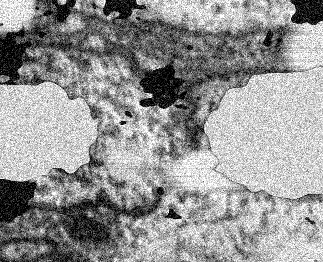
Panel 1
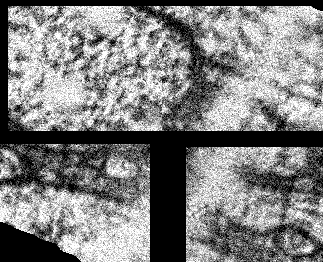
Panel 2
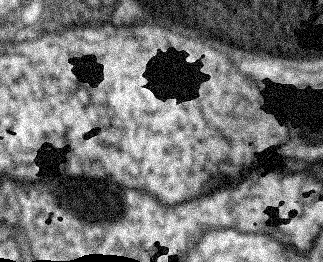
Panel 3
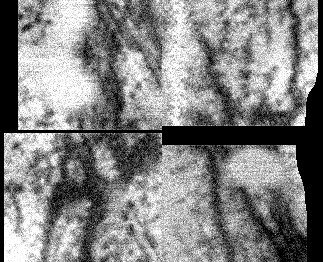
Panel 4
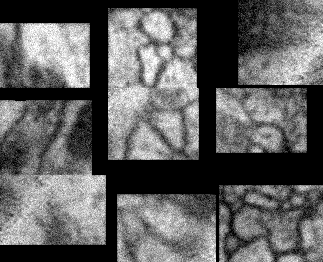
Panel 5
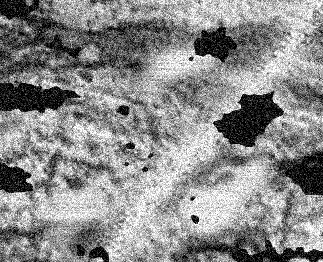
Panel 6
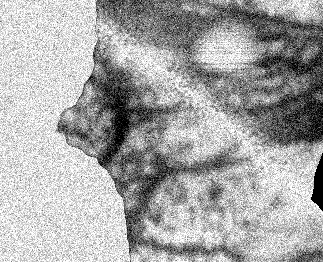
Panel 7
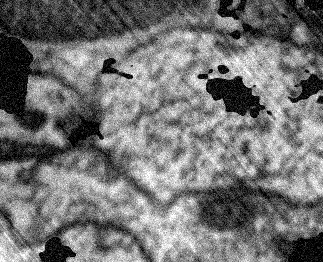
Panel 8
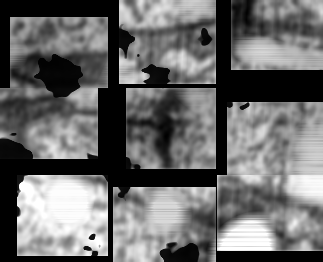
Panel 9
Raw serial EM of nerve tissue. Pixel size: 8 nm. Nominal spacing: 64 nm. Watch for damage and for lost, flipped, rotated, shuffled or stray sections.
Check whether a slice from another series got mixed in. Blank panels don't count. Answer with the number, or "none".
5

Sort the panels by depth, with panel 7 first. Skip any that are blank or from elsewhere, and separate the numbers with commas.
7, 4, 9, 2, 1, 6, 8, 3

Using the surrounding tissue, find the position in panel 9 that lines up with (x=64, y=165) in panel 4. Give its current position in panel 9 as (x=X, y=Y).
(x=185, y=25)

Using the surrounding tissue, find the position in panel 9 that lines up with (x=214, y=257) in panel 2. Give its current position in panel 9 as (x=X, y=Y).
(x=81, y=42)

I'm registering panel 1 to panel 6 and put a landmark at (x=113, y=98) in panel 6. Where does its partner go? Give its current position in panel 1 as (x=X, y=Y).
(x=113, y=85)

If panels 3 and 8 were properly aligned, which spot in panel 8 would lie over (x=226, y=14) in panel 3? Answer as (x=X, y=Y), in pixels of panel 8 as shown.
(x=126, y=9)

